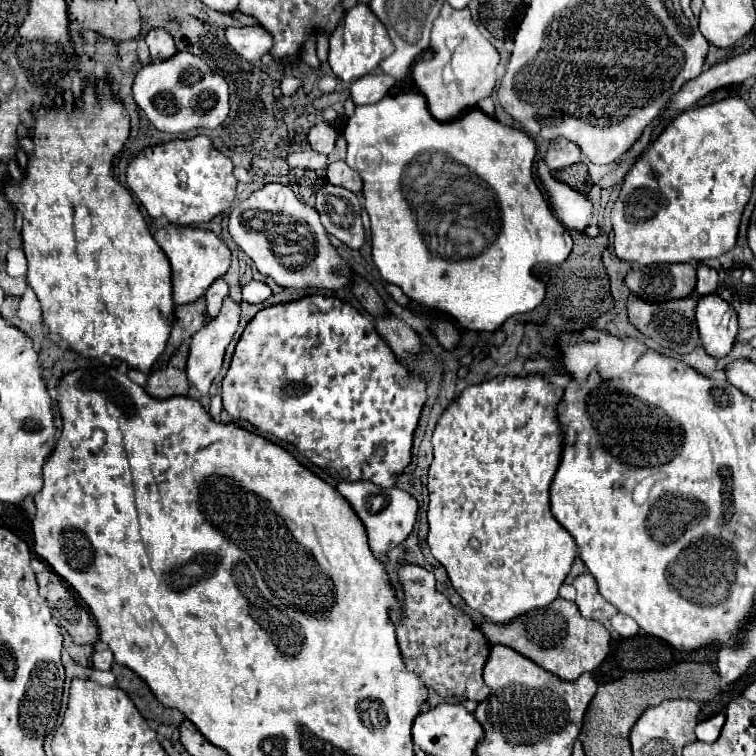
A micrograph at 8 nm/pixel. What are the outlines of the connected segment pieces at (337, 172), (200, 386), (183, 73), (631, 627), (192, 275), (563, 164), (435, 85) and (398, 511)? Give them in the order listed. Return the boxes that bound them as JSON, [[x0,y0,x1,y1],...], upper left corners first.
[[328,162,362,194],[186,298,240,396],[134,52,228,134],[612,614,640,638],[154,224,230,304],[546,138,580,170],[412,4,500,122],[338,482,418,556]]

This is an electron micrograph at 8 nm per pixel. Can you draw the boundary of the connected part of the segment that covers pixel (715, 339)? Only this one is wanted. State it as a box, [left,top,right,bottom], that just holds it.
[696,294,738,358]

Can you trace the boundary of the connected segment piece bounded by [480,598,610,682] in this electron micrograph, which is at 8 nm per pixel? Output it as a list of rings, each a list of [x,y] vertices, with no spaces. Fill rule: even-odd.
[[[556,598],[550,606],[532,610],[504,626],[496,626],[494,622],[482,622],[480,630],[490,644],[510,646],[544,670],[568,682],[576,680],[584,672],[596,670],[610,652],[610,632],[600,622],[582,618],[576,604],[564,598]]]

